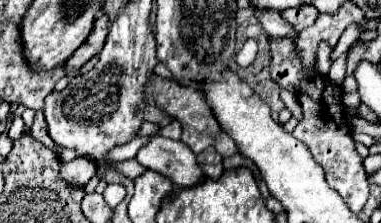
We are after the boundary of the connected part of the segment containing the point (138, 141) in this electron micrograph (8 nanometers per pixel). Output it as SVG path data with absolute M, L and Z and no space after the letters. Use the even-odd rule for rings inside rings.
M143 136L143 138L135 138L131 140L129 144L123 144L123 146L117 146L115 150L108 152L109 159L114 162L121 162L135 158L135 154L149 142L149 136Z

